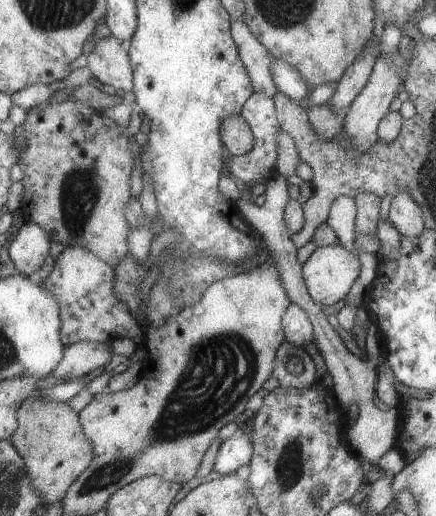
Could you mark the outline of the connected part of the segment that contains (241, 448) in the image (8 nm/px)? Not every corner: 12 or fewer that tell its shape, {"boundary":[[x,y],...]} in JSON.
{"boundary":[[237,434],[220,448],[214,471],[223,476],[250,466],[252,435]]}

